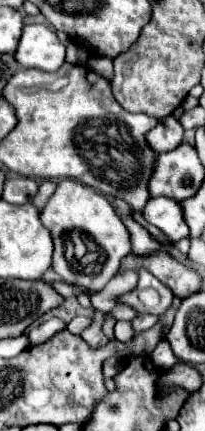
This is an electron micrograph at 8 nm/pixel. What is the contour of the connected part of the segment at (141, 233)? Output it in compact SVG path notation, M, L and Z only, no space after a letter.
M131 214L125 216L123 222L125 222L125 226L127 226L129 232L131 232L131 244L133 244L133 252L135 252L135 254L149 254L149 252L153 252L153 250L159 250L159 244L151 238L151 234L149 234L143 226L139 226L139 224L131 218Z

